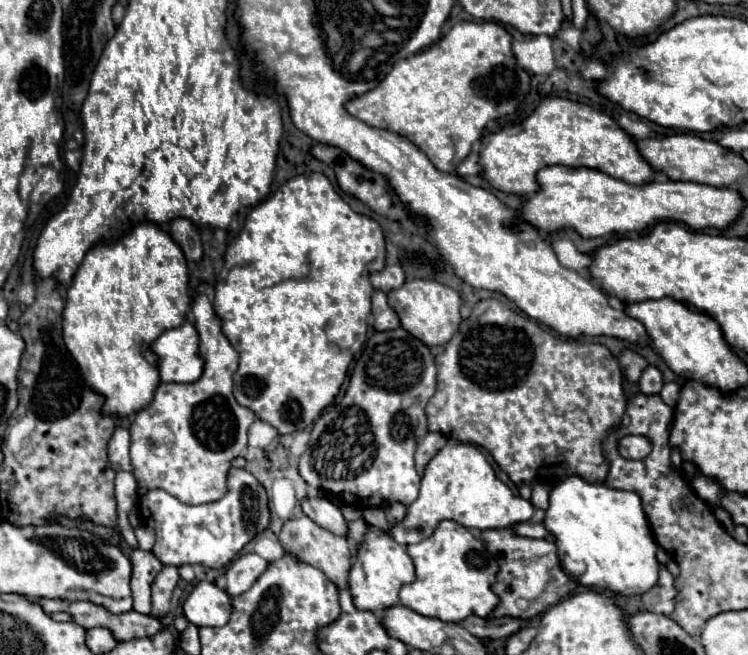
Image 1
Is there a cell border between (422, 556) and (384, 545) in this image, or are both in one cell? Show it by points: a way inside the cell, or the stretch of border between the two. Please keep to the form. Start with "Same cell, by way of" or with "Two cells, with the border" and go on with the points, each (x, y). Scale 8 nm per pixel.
Two cells, with the border (400, 604), (399, 594), (402, 587), (416, 581), (416, 568), (405, 546)

